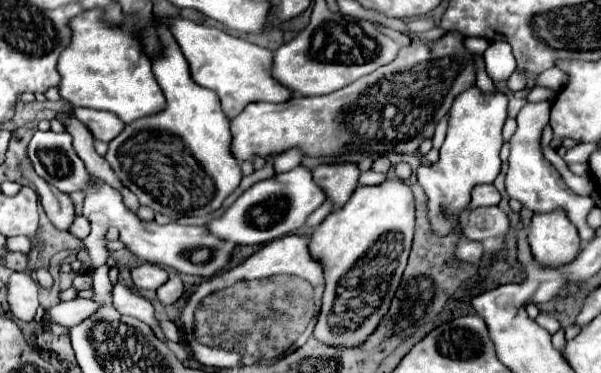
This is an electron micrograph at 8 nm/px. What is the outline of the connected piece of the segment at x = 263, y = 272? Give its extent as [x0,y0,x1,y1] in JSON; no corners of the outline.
[191,234,325,300]

